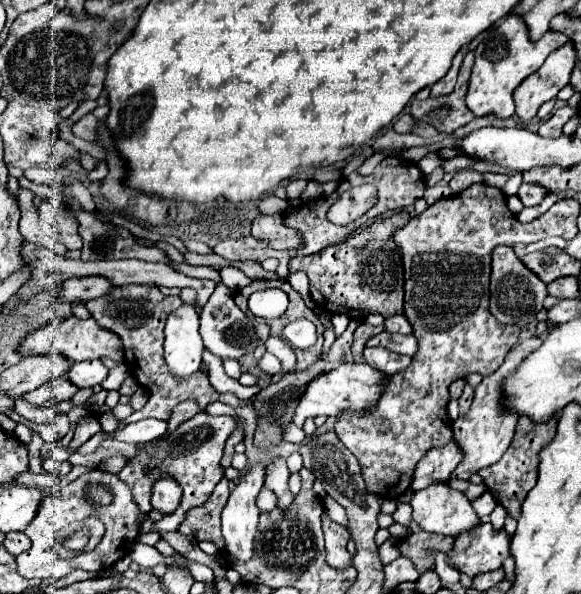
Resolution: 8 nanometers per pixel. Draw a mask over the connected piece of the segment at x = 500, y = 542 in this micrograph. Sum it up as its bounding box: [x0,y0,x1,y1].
[447,522,511,576]

